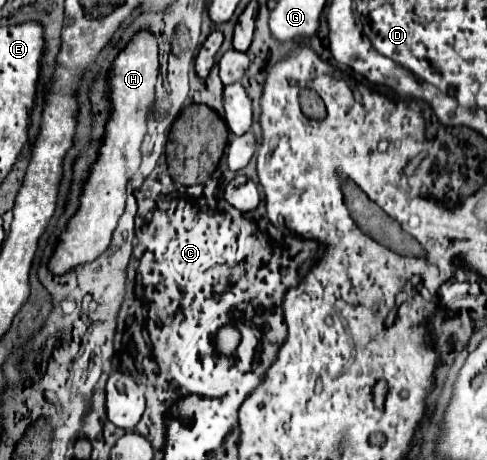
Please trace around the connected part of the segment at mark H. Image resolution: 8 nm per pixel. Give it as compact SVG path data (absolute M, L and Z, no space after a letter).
M139 31L127 47L119 53L111 69L111 103L113 113L107 123L105 139L97 163L91 169L91 177L81 195L81 207L75 217L69 221L67 231L61 235L61 241L51 257L49 269L57 275L85 265L101 255L111 241L111 235L117 227L119 217L125 209L125 189L133 173L141 165L141 143L147 133L149 109L155 101L155 81L159 75L157 63L157 41L149 31Z

